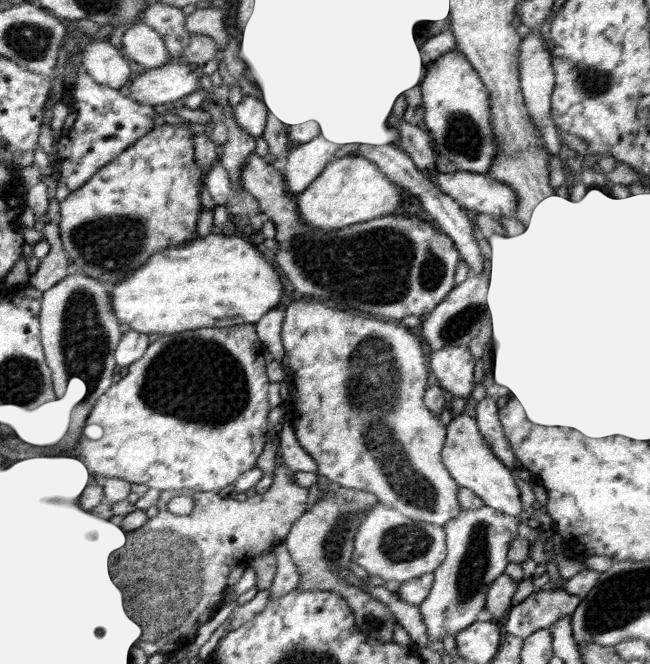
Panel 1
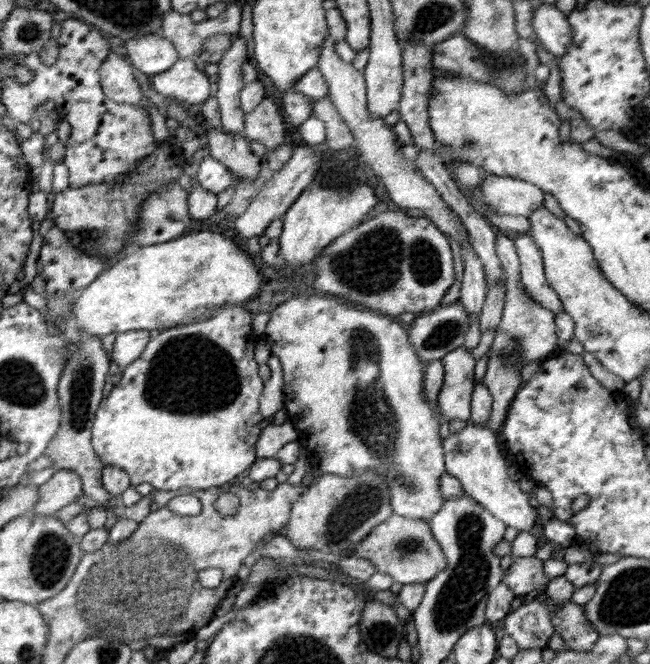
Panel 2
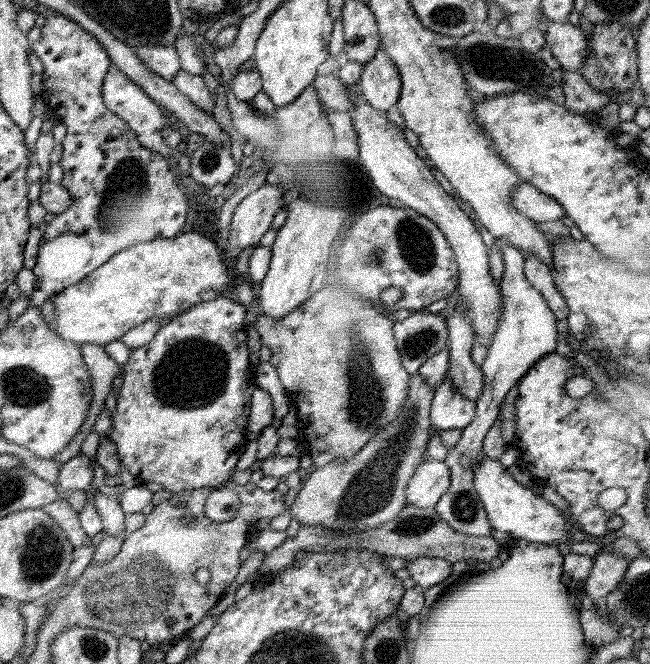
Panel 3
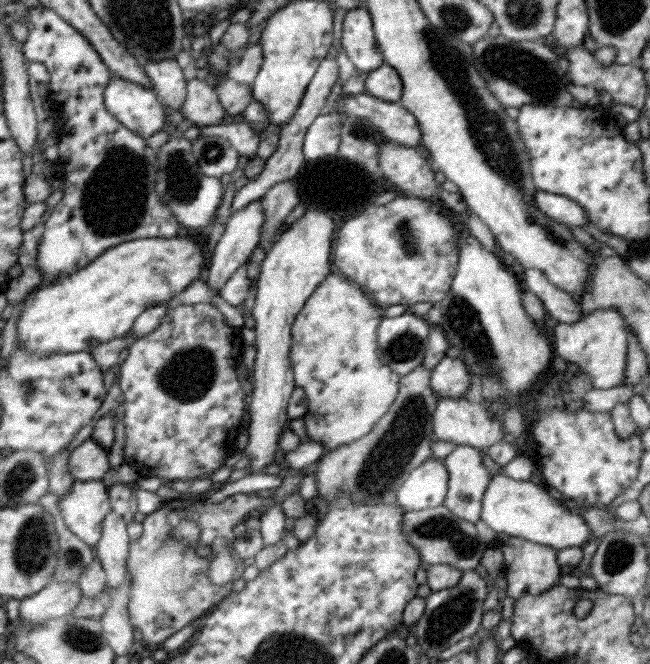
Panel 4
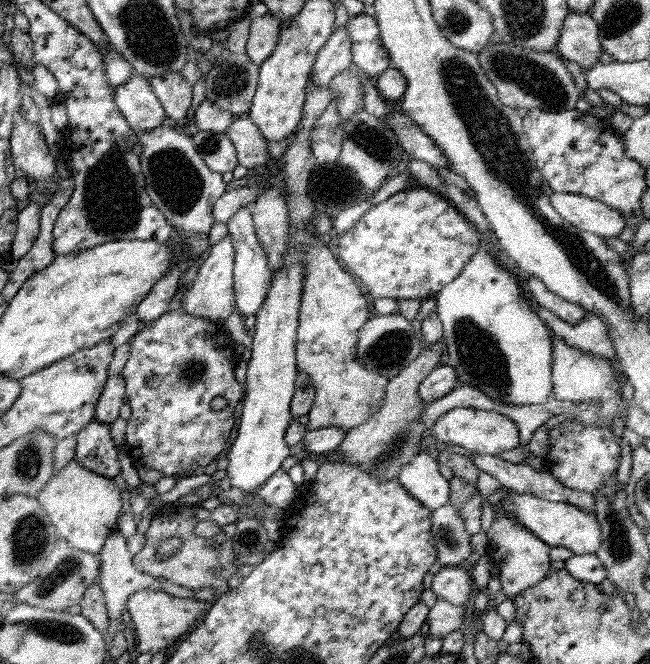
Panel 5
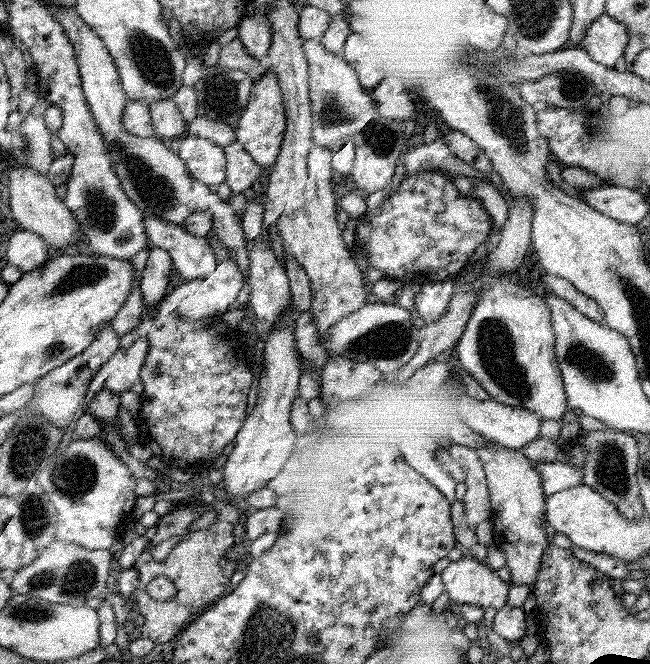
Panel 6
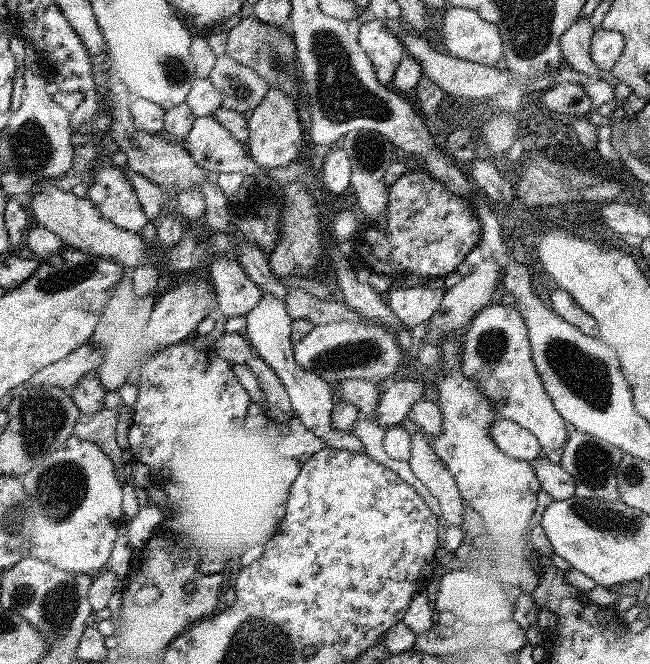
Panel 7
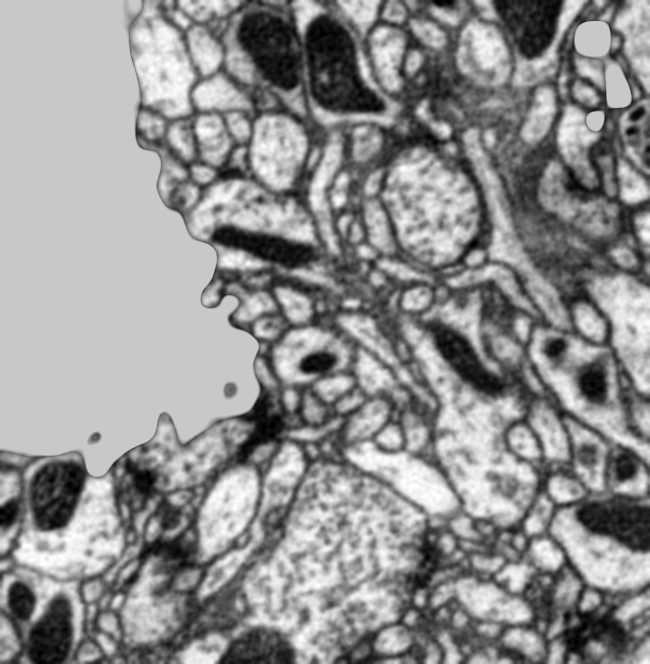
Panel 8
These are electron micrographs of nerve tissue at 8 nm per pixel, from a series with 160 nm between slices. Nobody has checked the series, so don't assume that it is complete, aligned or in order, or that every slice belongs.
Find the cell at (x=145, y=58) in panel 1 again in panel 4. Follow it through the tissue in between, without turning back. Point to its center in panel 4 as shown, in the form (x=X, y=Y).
(x=166, y=77)

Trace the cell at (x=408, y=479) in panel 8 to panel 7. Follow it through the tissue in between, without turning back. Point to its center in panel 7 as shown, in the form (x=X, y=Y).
(x=269, y=326)

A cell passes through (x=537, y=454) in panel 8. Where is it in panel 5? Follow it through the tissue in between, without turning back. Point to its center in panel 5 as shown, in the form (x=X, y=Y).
(x=486, y=432)

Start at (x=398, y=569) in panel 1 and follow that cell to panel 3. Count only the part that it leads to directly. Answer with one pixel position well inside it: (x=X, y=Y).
(x=426, y=572)

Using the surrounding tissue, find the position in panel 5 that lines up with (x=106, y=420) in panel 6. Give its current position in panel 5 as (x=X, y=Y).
(x=96, y=431)

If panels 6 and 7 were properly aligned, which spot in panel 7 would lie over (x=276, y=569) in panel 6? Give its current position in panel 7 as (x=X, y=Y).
(x=266, y=580)

